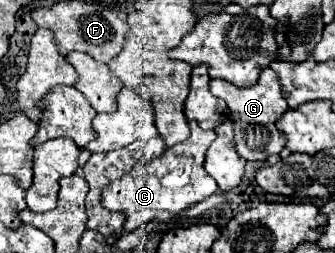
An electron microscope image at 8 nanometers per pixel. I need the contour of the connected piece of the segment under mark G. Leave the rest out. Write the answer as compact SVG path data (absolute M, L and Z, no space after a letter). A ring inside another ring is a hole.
M268 66L262 70L258 82L254 86L248 88L238 88L226 80L214 78L210 80L210 92L218 98L222 98L230 112L232 112L232 120L234 120L234 138L236 138L236 150L242 158L246 160L266 160L270 154L280 154L280 150L286 144L286 136L276 128L276 120L278 116L282 116L282 112L286 112L288 104L282 96L282 86L278 82L278 74Z

